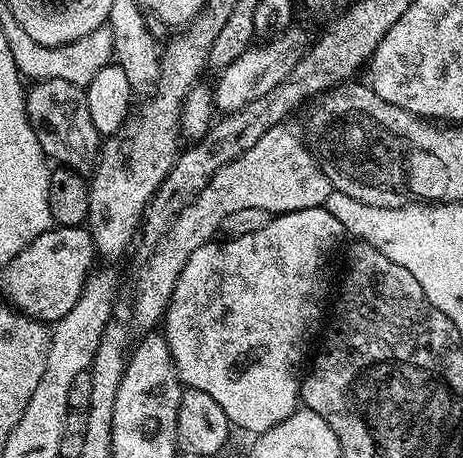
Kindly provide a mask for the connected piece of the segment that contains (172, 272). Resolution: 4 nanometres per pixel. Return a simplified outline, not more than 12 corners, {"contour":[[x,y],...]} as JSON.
{"contour":[[273,127],[219,169],[143,260],[132,327],[154,331],[187,258],[244,208],[334,192],[298,133]]}

